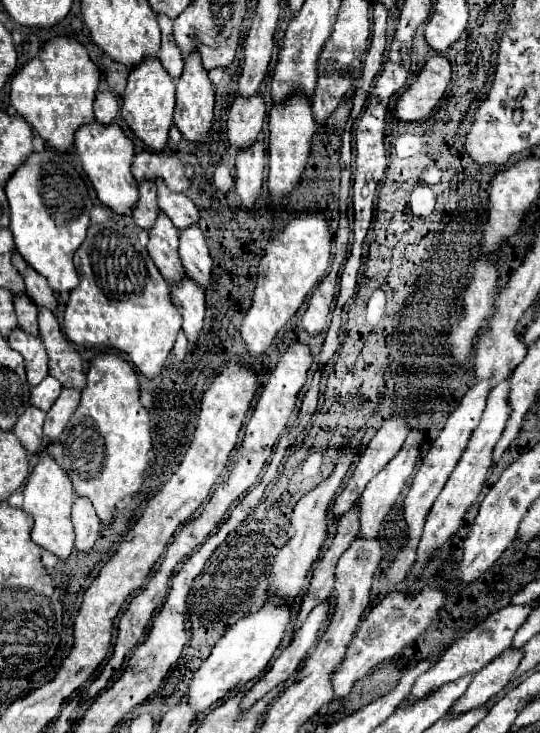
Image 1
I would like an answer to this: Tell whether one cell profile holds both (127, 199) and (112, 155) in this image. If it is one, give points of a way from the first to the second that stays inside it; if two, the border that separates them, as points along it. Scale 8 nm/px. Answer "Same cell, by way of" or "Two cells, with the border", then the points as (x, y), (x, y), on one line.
Same cell, by way of (121, 177)

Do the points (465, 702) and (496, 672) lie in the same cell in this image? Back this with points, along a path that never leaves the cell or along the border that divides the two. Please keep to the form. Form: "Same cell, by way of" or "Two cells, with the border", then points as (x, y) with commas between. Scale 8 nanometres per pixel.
Same cell, by way of (474, 689)

